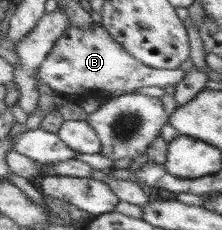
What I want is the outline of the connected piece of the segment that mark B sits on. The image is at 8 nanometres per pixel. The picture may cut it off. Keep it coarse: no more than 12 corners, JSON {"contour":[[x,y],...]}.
{"contour":[[100,23],[72,25],[37,70],[69,101],[184,79],[145,67]]}

